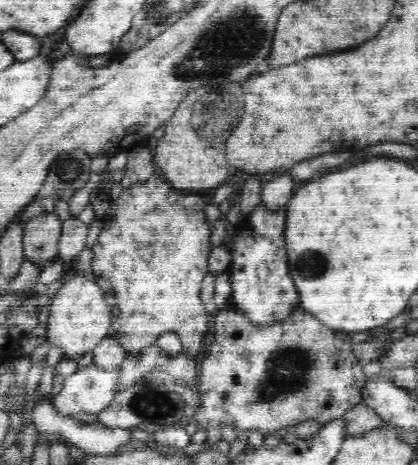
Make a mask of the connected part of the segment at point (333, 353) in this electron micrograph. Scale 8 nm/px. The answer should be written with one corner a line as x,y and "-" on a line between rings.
298,308
292,315
289,316
282,323
273,324
272,327
266,327
262,330
258,330
256,327
250,327
246,324
246,319
242,318
242,315
238,314
236,310
225,309
222,311
215,311
212,313
214,320
214,340
211,346
209,346
208,358
203,360
203,368
201,371
201,377
197,384
197,390
201,393
201,407
196,408
195,422
199,422
201,426
217,426
221,424
232,425
237,429
249,429
259,430
263,434
272,434
276,430
286,427
288,425
297,425
299,422
304,422
313,418
319,423
326,422
330,418
336,418
336,416
342,416
347,413
351,408
354,408
358,403
363,402
364,389
368,382
368,377
364,374
364,364
360,362
357,356
354,356
352,348
352,341
345,335
326,328
322,321
308,311

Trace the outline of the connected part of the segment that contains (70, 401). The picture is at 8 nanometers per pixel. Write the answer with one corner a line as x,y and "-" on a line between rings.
89,365
68,375
62,390
55,396
56,408
68,417
83,412
102,412
115,395
115,372
106,372

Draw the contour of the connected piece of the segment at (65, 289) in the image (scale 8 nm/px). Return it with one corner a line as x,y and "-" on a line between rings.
72,276
49,302
45,341
52,348
62,350
63,360
78,362
86,352
90,352
101,340
106,339
112,320
110,304
97,283
86,277

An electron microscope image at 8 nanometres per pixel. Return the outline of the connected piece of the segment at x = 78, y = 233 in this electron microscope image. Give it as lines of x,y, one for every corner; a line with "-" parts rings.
71,216
63,221
62,234
58,242
59,254
57,260
64,266
70,264
72,260
86,247
88,236
88,226
78,217

